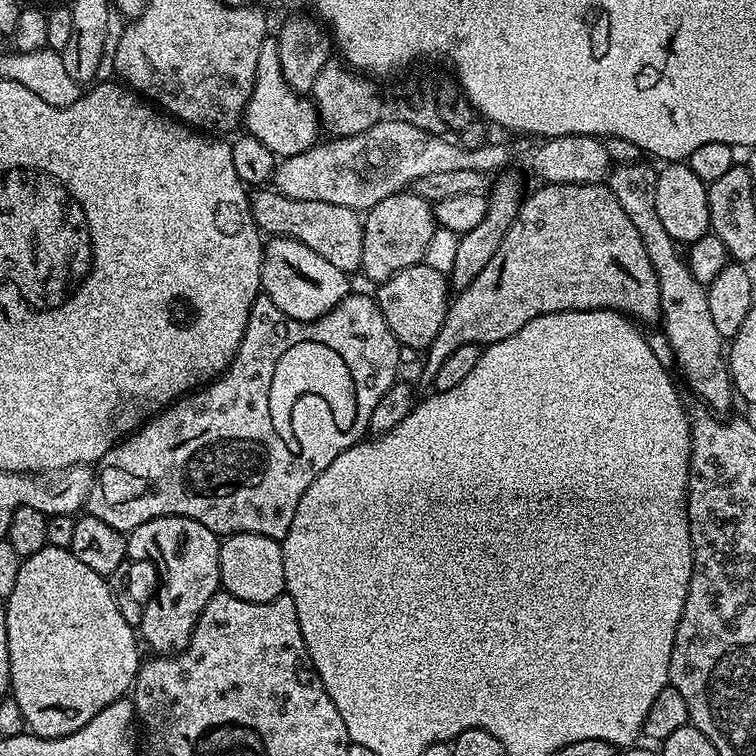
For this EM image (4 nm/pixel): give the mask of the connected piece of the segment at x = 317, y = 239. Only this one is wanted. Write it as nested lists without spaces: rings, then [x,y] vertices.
[[[268,190],[253,191],[250,196],[252,217],[256,219],[256,227],[261,233],[302,242],[302,246],[310,246],[310,250],[322,254],[326,262],[338,266],[338,270],[343,272],[355,274],[361,271],[364,221],[359,211],[329,202],[302,201],[286,197],[275,190],[264,191]]]

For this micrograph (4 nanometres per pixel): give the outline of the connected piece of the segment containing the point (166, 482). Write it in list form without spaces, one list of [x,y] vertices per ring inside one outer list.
[[[349,294],[343,302],[334,306],[334,310],[317,320],[295,320],[282,314],[282,310],[278,310],[278,306],[274,306],[268,296],[257,296],[246,322],[240,349],[236,351],[231,366],[211,384],[174,404],[169,404],[164,411],[157,412],[147,424],[141,424],[131,436],[115,444],[98,461],[98,471],[95,473],[92,492],[86,505],[87,511],[94,518],[102,518],[102,522],[125,534],[142,526],[142,522],[150,522],[159,516],[185,516],[202,522],[206,530],[215,532],[221,538],[233,536],[236,532],[253,532],[266,534],[266,538],[283,540],[286,530],[290,530],[290,522],[294,522],[294,510],[298,510],[298,502],[302,502],[302,494],[306,494],[310,482],[314,482],[314,478],[318,478],[318,474],[322,474],[322,470],[326,470],[326,466],[330,466],[330,462],[334,462],[334,458],[342,454],[342,450],[365,439],[374,406],[378,406],[382,394],[386,394],[397,383],[396,371],[400,368],[400,352],[402,353],[402,346],[394,338],[390,326],[386,326],[386,318],[382,318],[382,310],[371,295]]]

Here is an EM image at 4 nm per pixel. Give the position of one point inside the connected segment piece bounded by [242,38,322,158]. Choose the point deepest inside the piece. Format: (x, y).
(286, 121)

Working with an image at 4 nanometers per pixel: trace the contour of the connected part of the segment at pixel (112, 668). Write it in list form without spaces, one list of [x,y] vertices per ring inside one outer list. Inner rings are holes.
[[[48,544],[38,554],[21,559],[14,590],[6,598],[6,638],[10,642],[10,694],[22,706],[31,735],[62,738],[74,734],[135,685],[142,663],[138,632],[122,618],[116,592],[108,584],[67,548]]]

